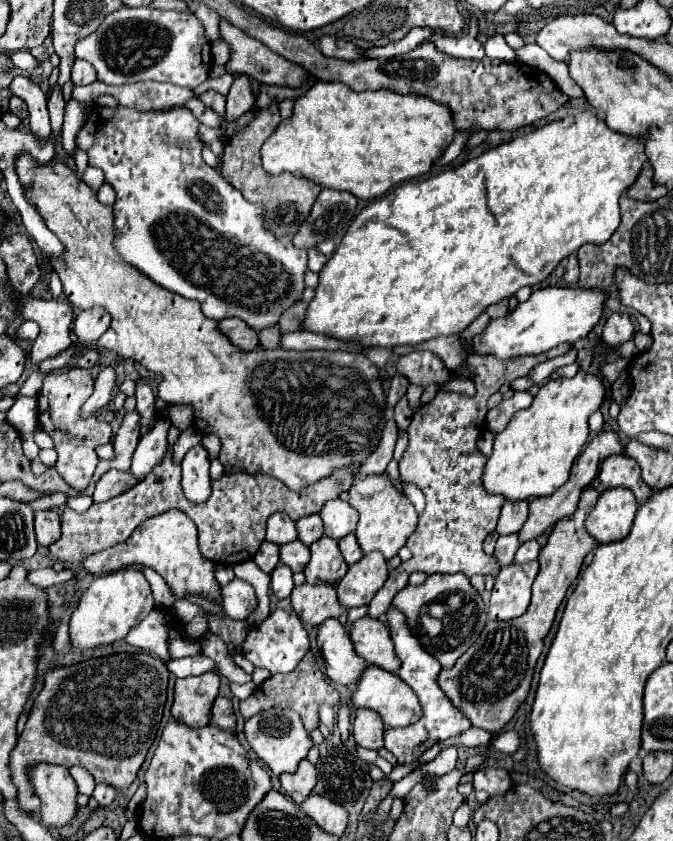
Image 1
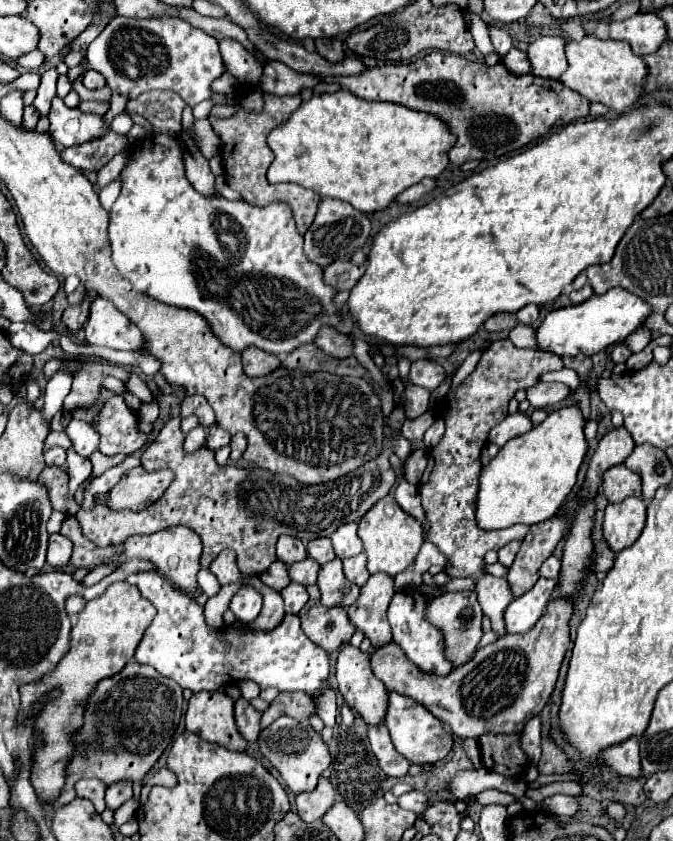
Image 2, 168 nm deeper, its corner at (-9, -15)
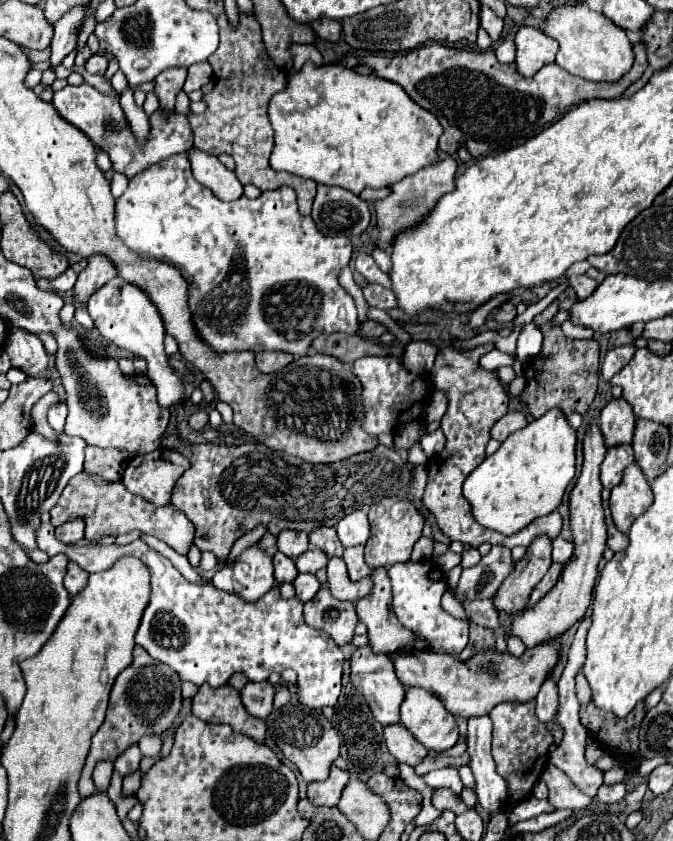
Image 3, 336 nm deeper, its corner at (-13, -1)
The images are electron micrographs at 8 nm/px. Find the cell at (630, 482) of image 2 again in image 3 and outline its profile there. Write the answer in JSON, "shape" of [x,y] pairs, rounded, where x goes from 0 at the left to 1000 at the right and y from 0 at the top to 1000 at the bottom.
{"shape":[[[935,527],[926,529],[914,529],[902,534],[899,548],[893,553],[893,562],[896,562],[896,579],[911,581],[914,577],[923,574],[926,567],[926,558],[941,551],[941,534]]]}

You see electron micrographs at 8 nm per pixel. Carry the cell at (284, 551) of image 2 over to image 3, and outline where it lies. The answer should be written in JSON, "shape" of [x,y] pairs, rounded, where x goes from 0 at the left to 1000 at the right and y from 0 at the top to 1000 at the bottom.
{"shape":[[[429,629],[415,634],[412,653],[438,667],[447,658],[456,655],[456,634],[453,631],[429,631]]]}

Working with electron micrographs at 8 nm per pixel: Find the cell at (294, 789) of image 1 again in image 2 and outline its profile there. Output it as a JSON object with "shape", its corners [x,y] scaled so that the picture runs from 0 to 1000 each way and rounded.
{"shape":[[[474,924],[471,936],[459,943],[444,943],[438,948],[438,955],[441,955],[441,967],[450,976],[456,979],[471,976],[498,955],[498,938],[483,924]]]}

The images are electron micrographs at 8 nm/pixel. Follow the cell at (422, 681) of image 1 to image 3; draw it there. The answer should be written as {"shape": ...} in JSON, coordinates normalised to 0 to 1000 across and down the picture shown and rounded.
{"shape":[[[611,667],[575,674],[575,684],[584,698],[584,727],[590,729],[593,738],[617,755],[629,757],[643,774],[682,779],[694,767],[697,738],[676,736],[655,722],[655,710],[664,700],[655,677],[643,667],[617,667],[617,669]]]}

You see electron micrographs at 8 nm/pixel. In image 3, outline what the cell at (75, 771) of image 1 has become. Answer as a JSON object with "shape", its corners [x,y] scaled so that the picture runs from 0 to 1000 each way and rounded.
{"shape":[[[144,905],[141,917],[138,917],[138,929],[147,936],[147,941],[153,941],[153,943],[159,941],[165,919],[168,919],[168,907],[165,905]]]}

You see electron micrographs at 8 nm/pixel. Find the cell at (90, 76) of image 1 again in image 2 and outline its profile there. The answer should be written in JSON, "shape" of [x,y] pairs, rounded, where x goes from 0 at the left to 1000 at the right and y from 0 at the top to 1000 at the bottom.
{"shape":[[[132,82],[132,84],[126,87],[126,92],[123,92],[123,101],[126,101],[129,106],[150,106],[150,103],[156,103],[156,94],[153,94],[153,89],[147,89],[144,84]]]}

